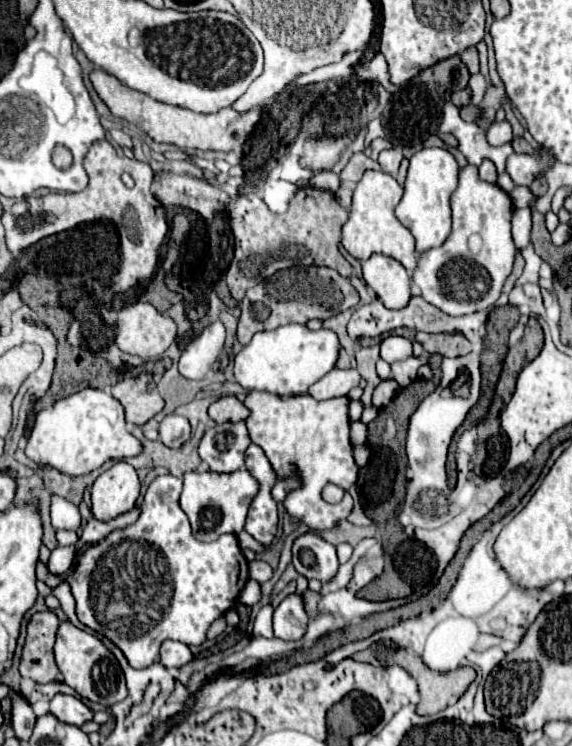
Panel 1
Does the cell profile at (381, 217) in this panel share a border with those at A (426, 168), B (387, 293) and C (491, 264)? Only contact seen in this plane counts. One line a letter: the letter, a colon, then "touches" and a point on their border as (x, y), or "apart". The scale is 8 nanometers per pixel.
A: touches (403, 224)
B: touches (393, 258)
C: touches (416, 264)

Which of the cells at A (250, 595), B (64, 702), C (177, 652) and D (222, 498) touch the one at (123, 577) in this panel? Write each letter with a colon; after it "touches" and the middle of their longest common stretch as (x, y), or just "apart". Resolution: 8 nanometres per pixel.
A: touches (241, 590)
B: apart
C: touches (173, 640)
D: touches (190, 524)

